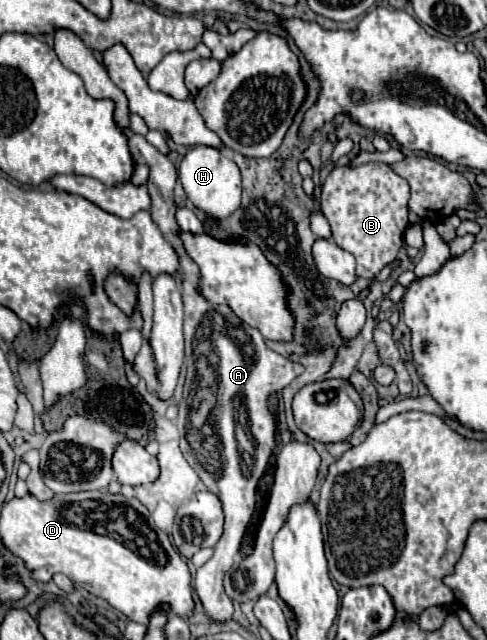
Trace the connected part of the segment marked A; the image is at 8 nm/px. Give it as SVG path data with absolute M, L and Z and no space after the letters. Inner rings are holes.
M60 29L54 33L54 51L62 65L74 71L86 87L86 93L92 99L112 99L116 103L114 121L122 129L128 139L130 155L136 165L148 165L148 193L152 199L150 213L154 223L164 233L166 241L174 247L180 267L178 273L182 277L182 299L184 299L184 337L186 337L186 383L184 397L178 403L178 429L180 429L180 449L190 463L190 467L198 473L208 491L216 493L222 501L226 523L224 535L214 547L214 555L196 571L194 587L204 603L208 615L214 621L228 621L232 617L232 601L224 593L222 579L226 571L230 571L234 557L240 551L242 535L250 523L256 503L256 485L262 477L268 461L276 447L276 421L268 411L270 393L282 391L298 373L302 373L302 365L294 365L280 353L272 351L258 329L240 321L228 305L214 305L200 293L200 271L198 265L186 255L180 227L176 223L176 203L174 203L174 185L176 185L176 167L164 157L156 147L152 147L142 135L130 129L130 111L128 99L122 89L118 89L108 71L96 59L96 53L82 45L74 33ZM188 415L206 415L204 425L194 429ZM238 425L246 433L244 441L238 439Z

